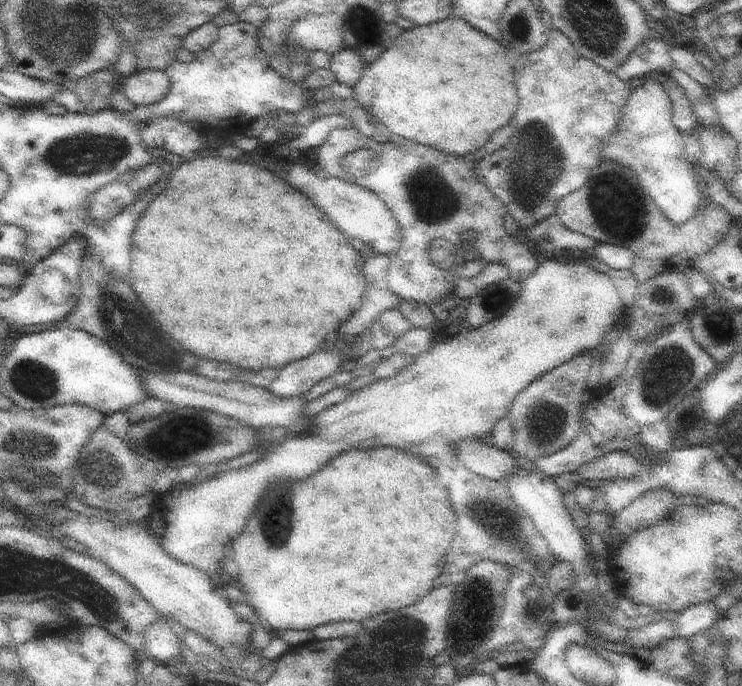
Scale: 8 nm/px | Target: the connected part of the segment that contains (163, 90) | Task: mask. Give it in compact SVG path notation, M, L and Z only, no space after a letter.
M146 68L122 79L122 85L126 96L137 107L161 103L170 92L171 82L165 72Z

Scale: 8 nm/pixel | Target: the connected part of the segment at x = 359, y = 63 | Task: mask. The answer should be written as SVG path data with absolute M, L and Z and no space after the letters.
M348 44L348 47L345 46L332 56L329 67L334 71L338 81L353 87L362 78L367 67L365 60L360 51Z

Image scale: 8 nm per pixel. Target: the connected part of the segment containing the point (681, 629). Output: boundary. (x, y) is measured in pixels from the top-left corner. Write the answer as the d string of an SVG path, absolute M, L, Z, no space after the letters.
M706 601L689 606L672 622L679 636L689 639L712 628L719 616L713 601Z

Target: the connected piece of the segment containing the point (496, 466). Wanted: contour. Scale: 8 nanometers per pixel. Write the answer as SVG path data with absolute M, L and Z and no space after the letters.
M489 440L460 441L457 455L466 468L497 481L506 481L521 469L509 452L499 449Z

